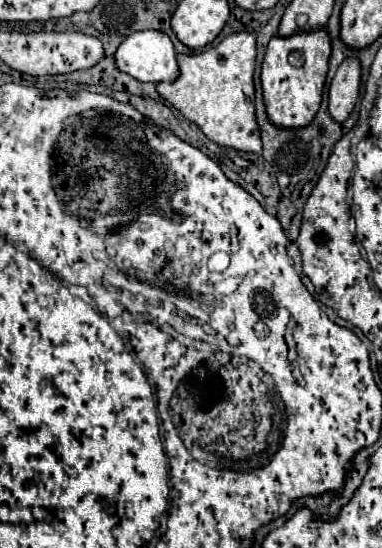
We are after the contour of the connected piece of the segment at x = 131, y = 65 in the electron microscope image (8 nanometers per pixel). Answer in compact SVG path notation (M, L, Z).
M137 31L129 35L115 51L115 65L121 73L127 73L143 83L171 83L177 79L179 69L175 61L175 49L171 39L161 31Z

